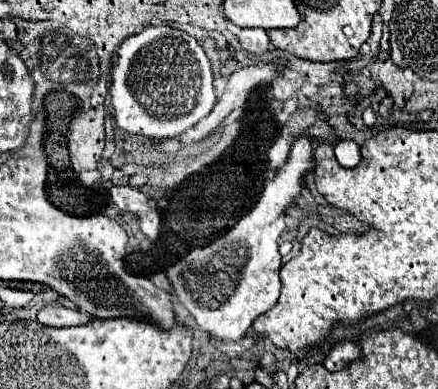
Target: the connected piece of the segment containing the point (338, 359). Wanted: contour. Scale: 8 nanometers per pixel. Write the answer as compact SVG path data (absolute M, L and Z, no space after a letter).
M345 341L345 343L335 345L335 347L327 353L327 357L323 359L323 365L325 365L327 371L341 371L345 365L349 365L349 363L351 363L353 359L357 359L357 357L361 357L359 347L357 347L355 343Z

